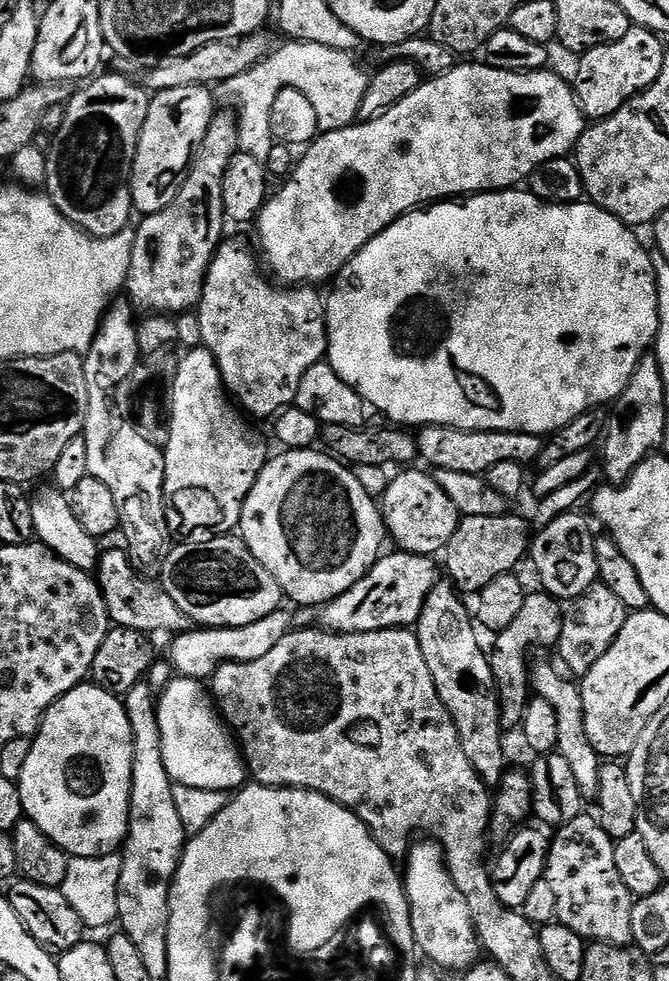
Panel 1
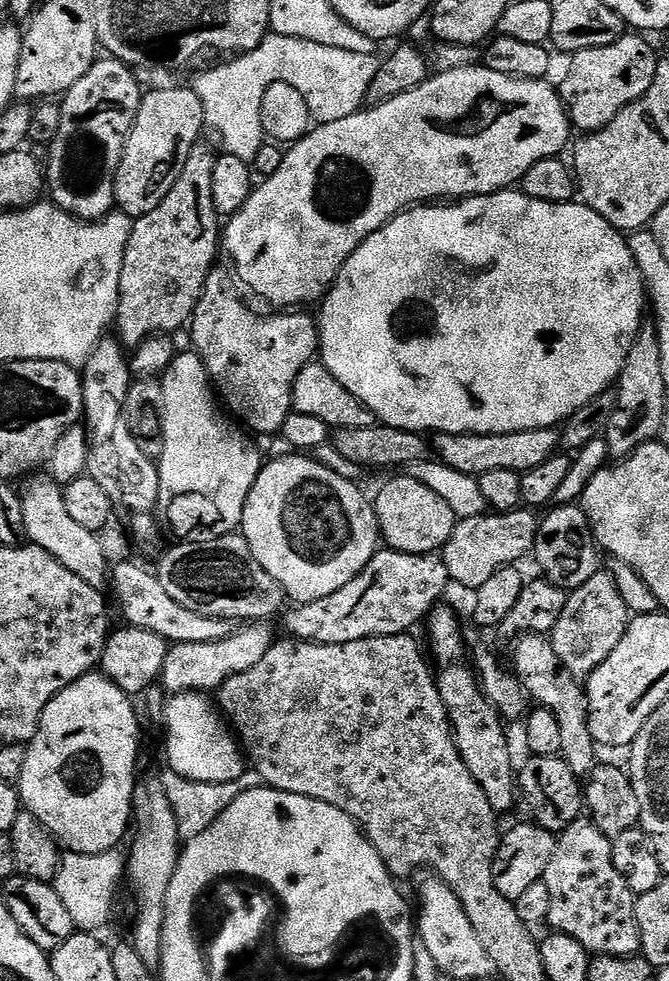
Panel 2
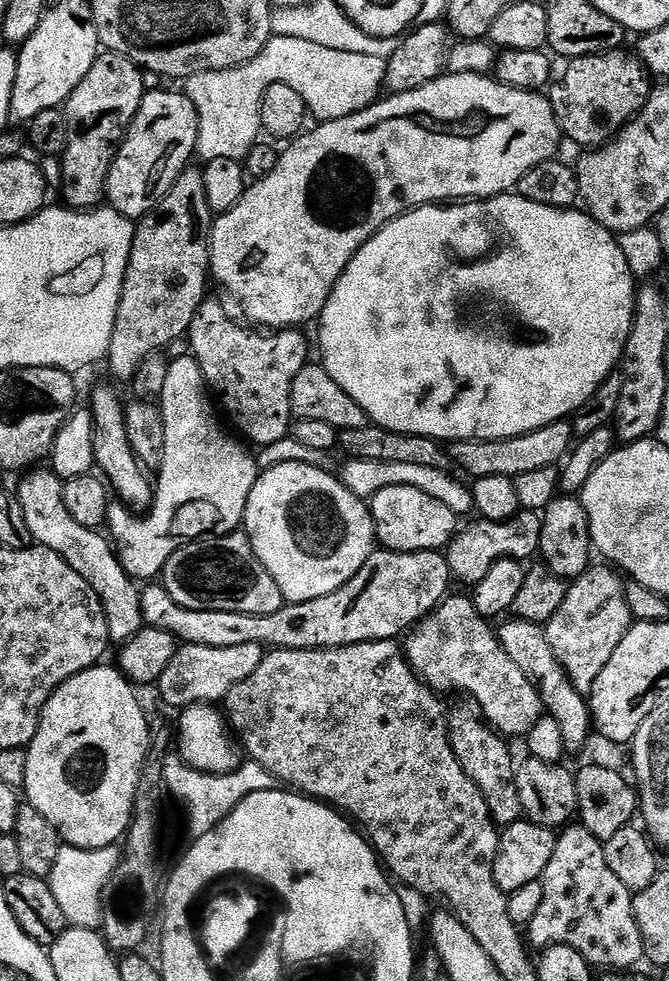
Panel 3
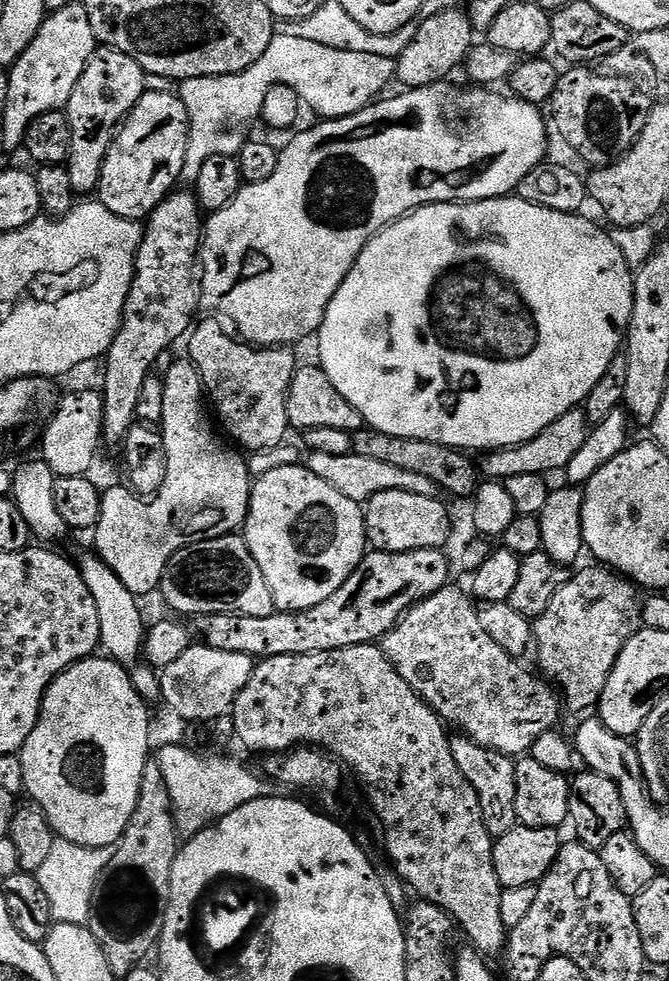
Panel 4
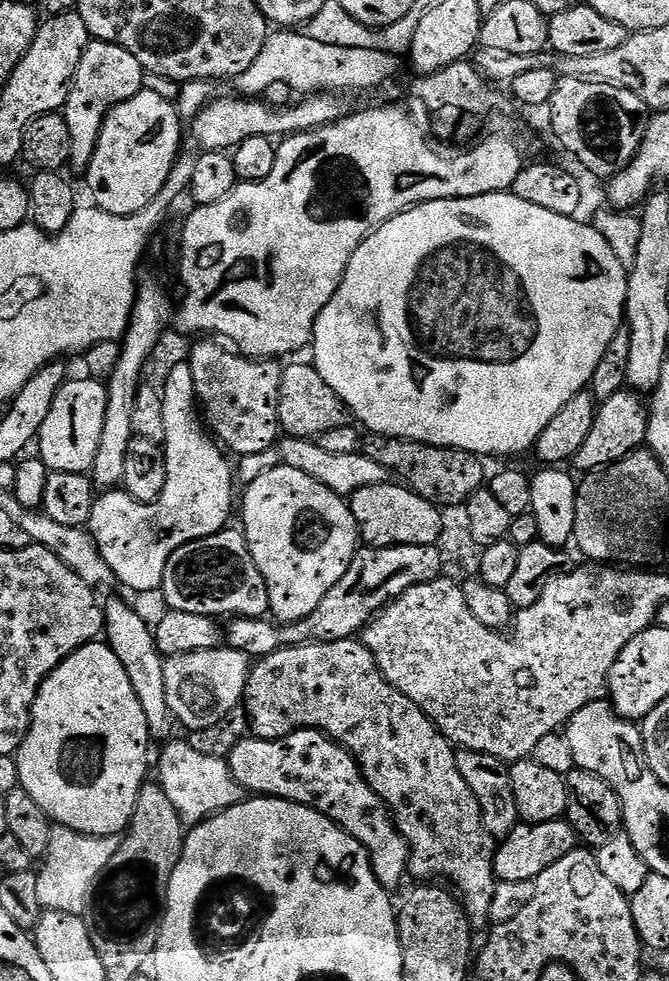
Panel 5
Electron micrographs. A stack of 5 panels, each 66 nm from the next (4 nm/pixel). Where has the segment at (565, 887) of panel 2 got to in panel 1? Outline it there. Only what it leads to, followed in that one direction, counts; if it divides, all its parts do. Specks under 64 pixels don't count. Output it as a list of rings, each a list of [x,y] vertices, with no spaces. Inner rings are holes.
[[[581,814],[578,818],[574,818],[574,822],[564,824],[561,828],[555,829],[554,835],[551,837],[548,846],[548,864],[544,868],[544,879],[550,882],[550,886],[554,889],[554,895],[558,897],[558,920],[559,923],[566,925],[570,930],[574,930],[574,934],[578,934],[585,942],[595,942],[612,945],[622,945],[629,947],[633,940],[633,906],[635,897],[632,897],[630,890],[627,889],[625,882],[622,880],[622,874],[618,871],[618,866],[614,866],[614,850],[616,845],[606,834],[606,830],[600,825],[599,819],[595,815]]]

